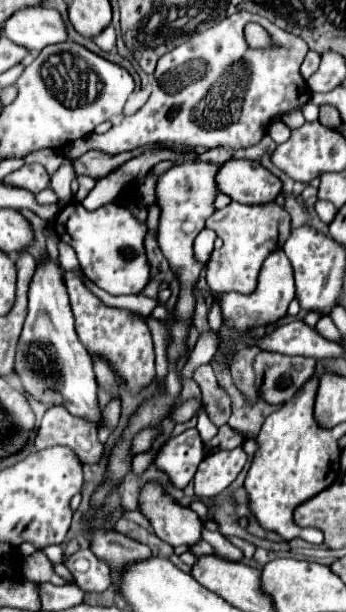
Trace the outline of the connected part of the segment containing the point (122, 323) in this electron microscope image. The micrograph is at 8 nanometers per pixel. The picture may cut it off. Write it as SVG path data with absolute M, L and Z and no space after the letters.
M65 272L65 286L71 298L79 340L85 344L89 354L103 354L109 364L115 364L115 370L127 380L131 392L137 392L141 386L147 386L155 378L153 338L149 334L147 324L141 320L133 320L133 314L129 310L105 306L83 286L79 276L73 272Z

